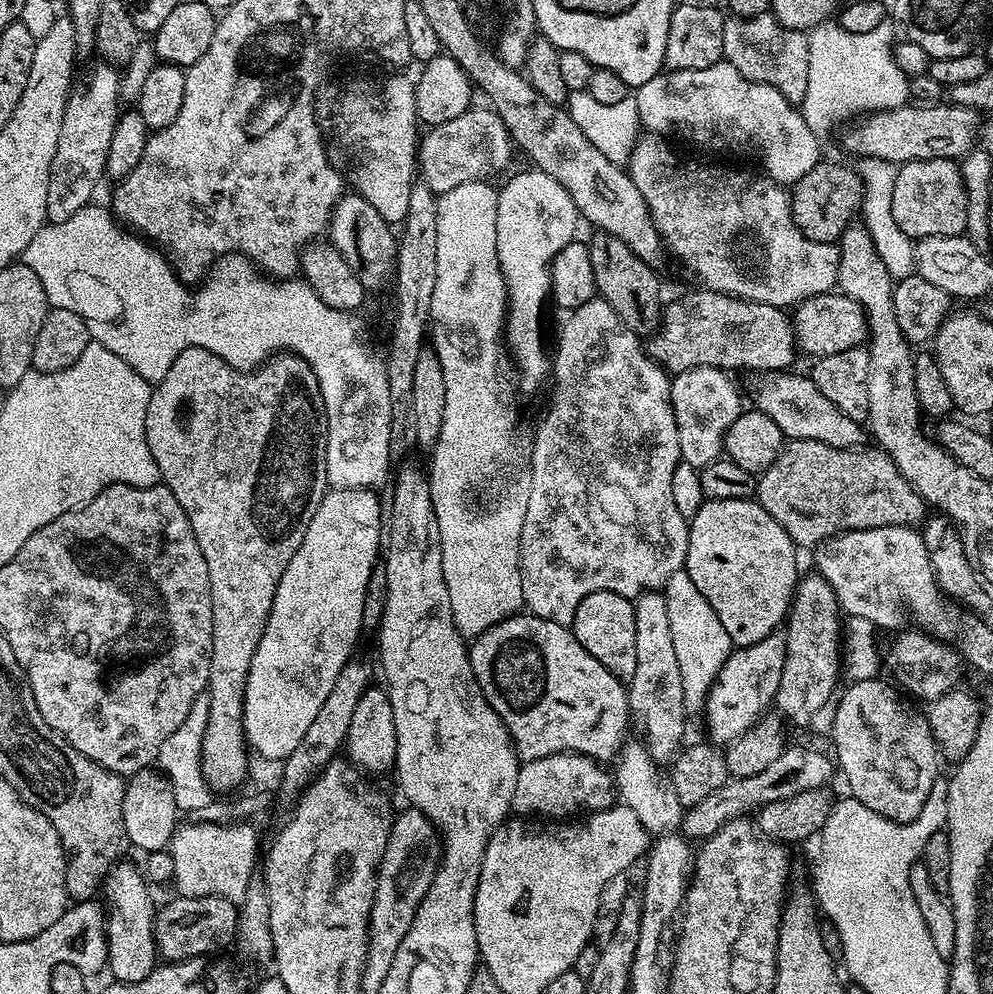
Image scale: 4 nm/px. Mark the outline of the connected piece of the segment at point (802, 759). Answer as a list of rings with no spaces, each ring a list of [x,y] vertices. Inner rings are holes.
[[[785,747],[784,751],[778,754],[778,758],[774,758],[774,762],[766,766],[766,770],[758,774],[729,779],[728,783],[714,790],[714,794],[706,794],[702,802],[687,808],[683,813],[684,836],[692,842],[703,842],[721,828],[727,820],[744,813],[753,813],[763,808],[765,804],[778,802],[782,798],[790,798],[794,794],[802,794],[806,790],[824,788],[827,780],[832,776],[832,768],[834,772],[833,761],[829,757],[828,760],[816,748]]]

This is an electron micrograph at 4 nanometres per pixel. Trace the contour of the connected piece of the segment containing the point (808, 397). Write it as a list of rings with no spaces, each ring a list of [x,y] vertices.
[[[768,374],[760,378],[756,384],[754,404],[755,411],[766,414],[766,418],[774,418],[774,423],[785,438],[813,440],[835,448],[854,448],[865,443],[866,432],[861,421],[846,418],[846,414],[842,414],[834,402],[828,401],[807,375],[788,375],[792,374]]]

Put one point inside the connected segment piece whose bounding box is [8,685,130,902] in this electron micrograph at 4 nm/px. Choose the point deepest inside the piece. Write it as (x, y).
(83, 801)

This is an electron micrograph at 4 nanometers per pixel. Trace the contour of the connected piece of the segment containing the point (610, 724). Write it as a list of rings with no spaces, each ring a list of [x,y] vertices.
[[[531,614],[507,616],[471,641],[468,658],[486,702],[502,718],[521,761],[559,752],[577,752],[597,762],[612,762],[619,757],[626,743],[624,731],[630,725],[628,689],[620,677],[610,674],[577,642],[571,627]]]

